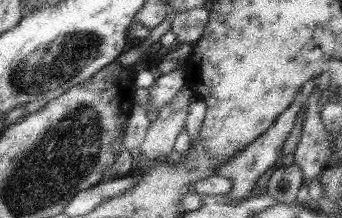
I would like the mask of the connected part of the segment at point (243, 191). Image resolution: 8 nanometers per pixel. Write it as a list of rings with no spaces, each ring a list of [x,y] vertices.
[[[266,129],[260,133],[251,143],[242,147],[226,160],[221,160],[214,167],[214,174],[219,177],[226,177],[231,180],[231,187],[228,196],[232,202],[244,200],[249,196],[249,191],[255,187],[255,182],[269,168],[273,168],[277,157],[280,155],[283,141],[288,136],[289,131],[269,131]]]

